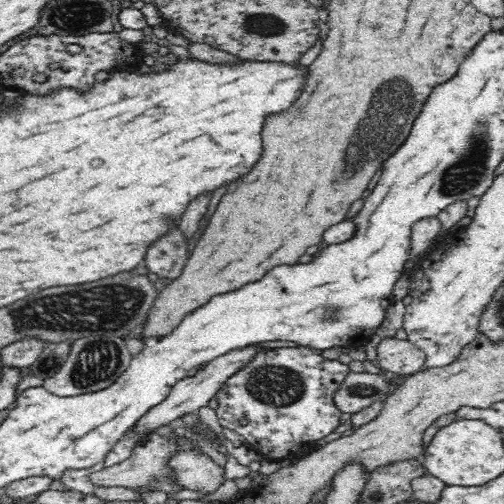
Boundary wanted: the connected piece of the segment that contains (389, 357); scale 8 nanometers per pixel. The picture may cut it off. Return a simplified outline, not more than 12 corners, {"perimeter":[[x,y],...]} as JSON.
{"perimeter":[[384,338],[378,367],[412,375],[425,364],[423,350],[408,340]]}

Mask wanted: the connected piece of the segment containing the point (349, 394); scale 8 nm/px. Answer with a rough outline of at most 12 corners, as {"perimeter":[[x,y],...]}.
{"perimeter":[[350,371],[333,394],[342,413],[353,415],[386,399],[383,375]]}

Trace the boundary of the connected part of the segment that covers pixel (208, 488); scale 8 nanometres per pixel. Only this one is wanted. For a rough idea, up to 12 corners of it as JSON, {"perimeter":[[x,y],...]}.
{"perimeter":[[182,450],[168,467],[182,488],[207,494],[224,483],[224,467],[202,450]]}

